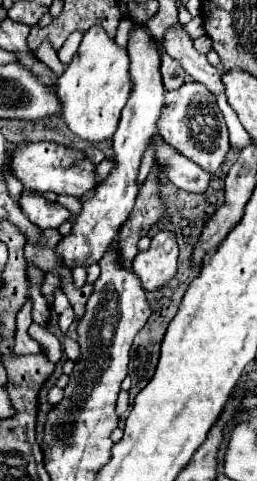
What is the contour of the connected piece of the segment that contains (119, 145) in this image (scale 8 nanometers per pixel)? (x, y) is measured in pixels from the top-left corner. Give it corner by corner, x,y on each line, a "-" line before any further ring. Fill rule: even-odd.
135,23
129,31
129,43
127,43
127,51
131,57
131,77
135,83
135,89
127,101
127,105
123,107
121,113
121,121
119,127
113,135
113,151
115,151
115,165
111,169
111,173
107,175
107,179
103,179
97,189
83,199
83,209
81,213
73,219
73,227
71,227
71,235
63,237
55,249
57,257
61,259
61,263
67,269
73,267
89,267
93,263
99,263
101,257
105,255
105,251
109,249
109,245
115,241
121,225
129,219
129,213
135,205
137,199
137,171
139,171
139,163
143,159
143,153
157,129
157,119
161,115
161,107
163,107
163,95
165,95
165,87
161,81
161,51
159,51
159,43
153,39
153,35
147,31
147,27
143,23

